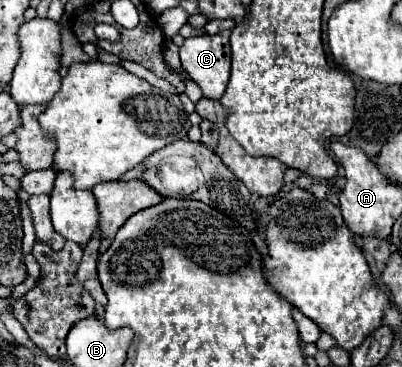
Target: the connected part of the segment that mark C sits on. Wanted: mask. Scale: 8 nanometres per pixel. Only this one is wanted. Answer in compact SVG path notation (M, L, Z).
M223 30L215 36L197 36L197 38L187 38L181 46L181 66L189 74L191 80L195 80L203 96L219 100L223 96L223 90L227 88L229 82L229 64L231 64L231 48L229 48L229 34L231 30Z

